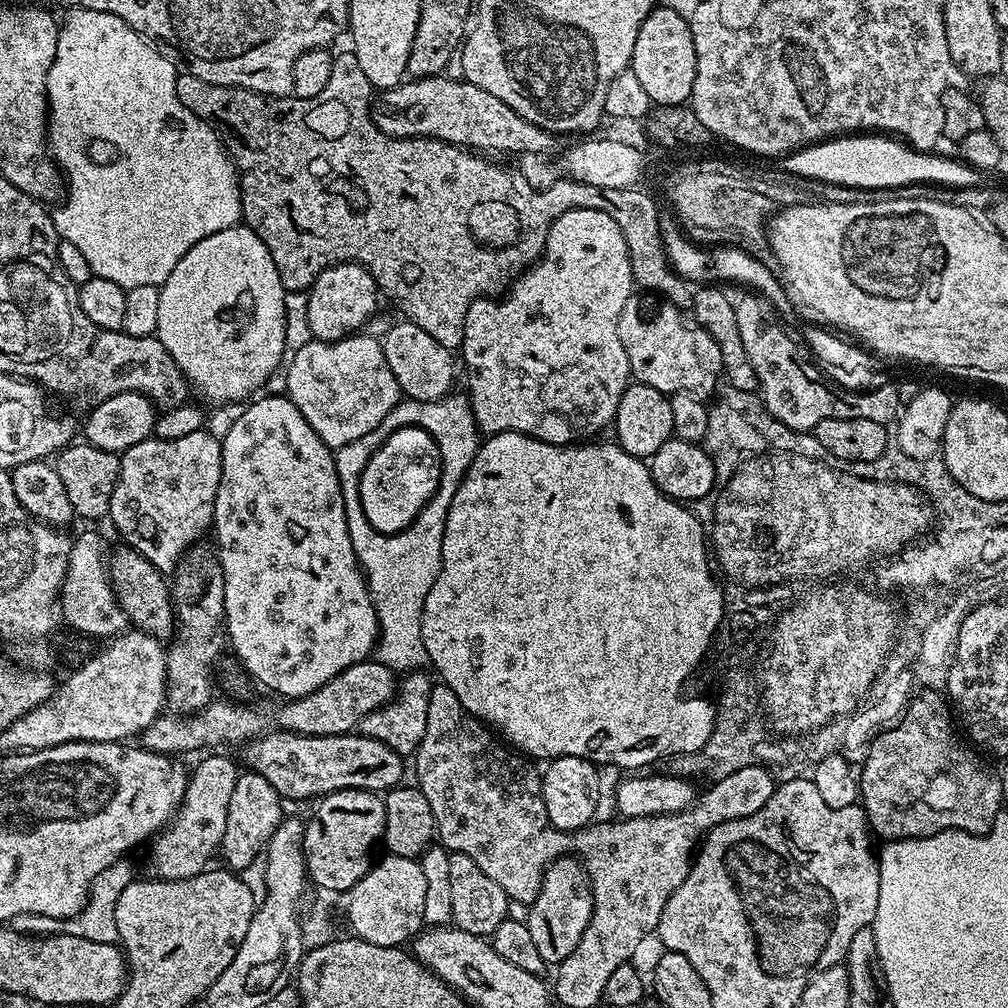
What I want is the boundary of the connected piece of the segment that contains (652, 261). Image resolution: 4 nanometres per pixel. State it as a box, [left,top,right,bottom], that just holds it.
[566,178,698,310]

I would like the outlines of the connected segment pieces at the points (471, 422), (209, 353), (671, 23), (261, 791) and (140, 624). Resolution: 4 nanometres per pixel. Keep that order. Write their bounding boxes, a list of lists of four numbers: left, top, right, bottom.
[[334,394,482,674],[155,223,288,404],[630,6,696,106],[220,771,286,868],[106,546,176,641]]

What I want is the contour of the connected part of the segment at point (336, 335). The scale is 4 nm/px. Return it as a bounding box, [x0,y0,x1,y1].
[307,264,378,342]

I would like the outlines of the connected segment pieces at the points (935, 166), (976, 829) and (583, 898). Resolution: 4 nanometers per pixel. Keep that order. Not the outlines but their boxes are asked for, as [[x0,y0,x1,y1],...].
[[782,134,985,189],[858,692,1006,841],[527,858,592,966]]

